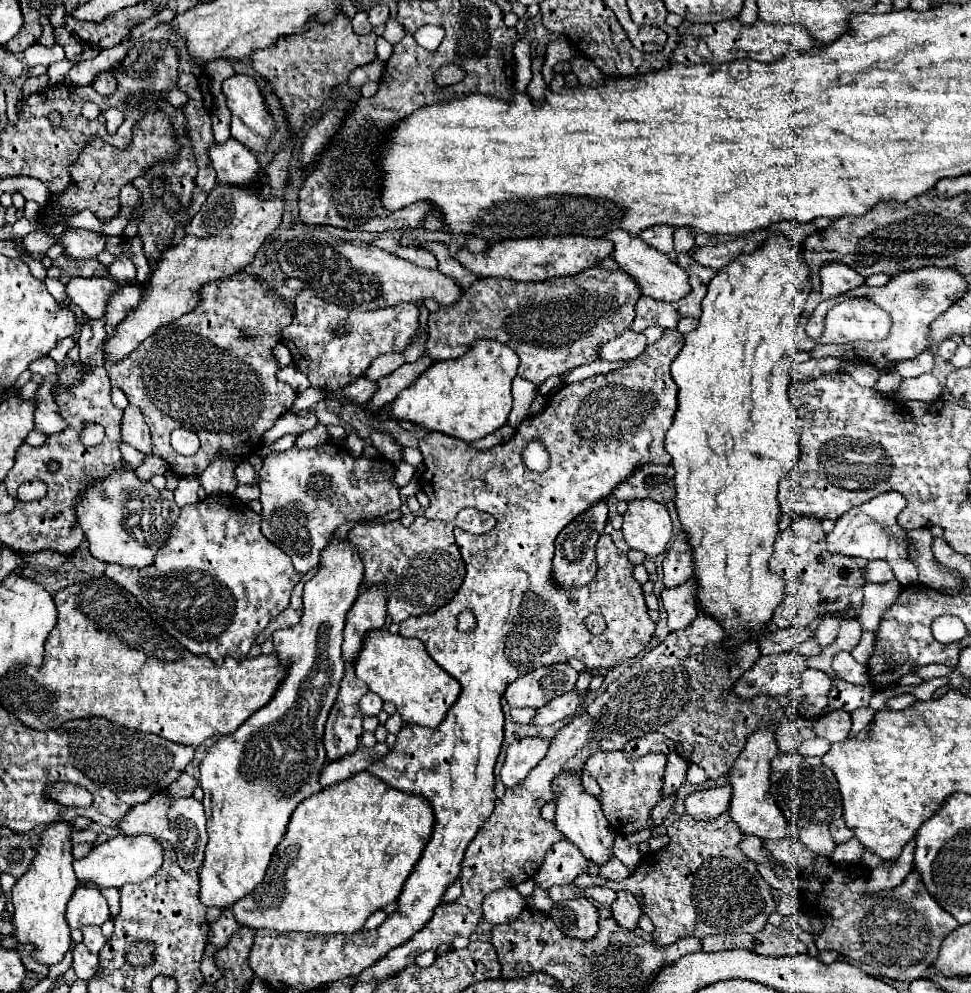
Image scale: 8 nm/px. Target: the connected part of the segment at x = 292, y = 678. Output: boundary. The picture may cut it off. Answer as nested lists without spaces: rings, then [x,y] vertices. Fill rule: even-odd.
[[[334,538],[322,552],[320,564],[322,568],[318,574],[304,586],[302,620],[294,628],[272,634],[274,652],[278,654],[280,664],[286,666],[284,680],[278,684],[272,700],[254,712],[234,734],[220,736],[200,764],[200,786],[204,790],[202,802],[208,816],[208,844],[200,868],[200,900],[204,906],[228,908],[238,898],[252,892],[254,886],[264,880],[272,852],[282,840],[294,808],[304,798],[322,790],[318,774],[326,762],[322,744],[324,724],[344,676],[344,662],[340,656],[342,630],[346,614],[360,594],[364,568],[356,548],[350,542],[338,542]]]

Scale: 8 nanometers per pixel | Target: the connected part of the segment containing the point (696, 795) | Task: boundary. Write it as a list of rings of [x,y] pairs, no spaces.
[[[728,784],[710,790],[696,790],[686,796],[684,808],[696,820],[714,820],[718,814],[728,810],[730,794],[732,788]]]

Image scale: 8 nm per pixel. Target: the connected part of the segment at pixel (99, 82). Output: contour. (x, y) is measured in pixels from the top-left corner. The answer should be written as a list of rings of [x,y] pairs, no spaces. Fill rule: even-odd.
[[[100,72],[98,78],[94,80],[92,88],[94,88],[98,94],[102,94],[102,96],[110,96],[110,94],[114,94],[114,90],[116,90],[118,86],[116,86],[116,78],[114,78],[112,74]]]

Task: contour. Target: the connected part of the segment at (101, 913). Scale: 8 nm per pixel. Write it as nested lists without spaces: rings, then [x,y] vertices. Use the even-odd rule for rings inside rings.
[[[78,886],[68,902],[68,926],[70,928],[86,928],[86,926],[102,926],[110,918],[110,910],[102,894],[94,888]]]

